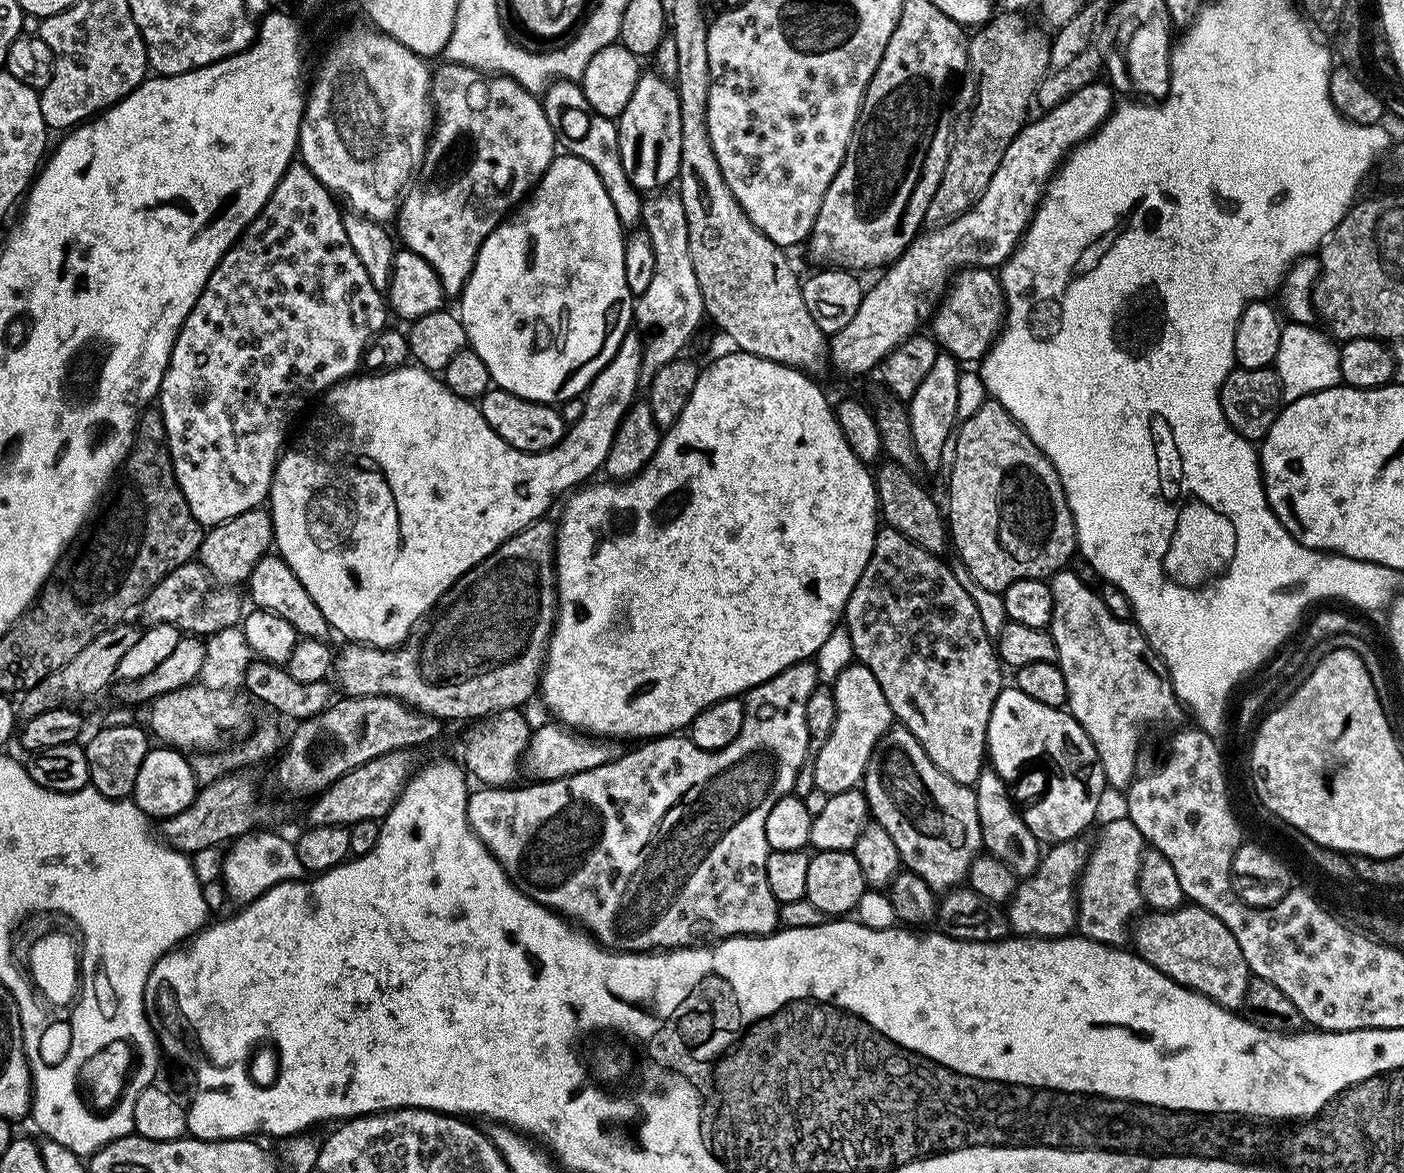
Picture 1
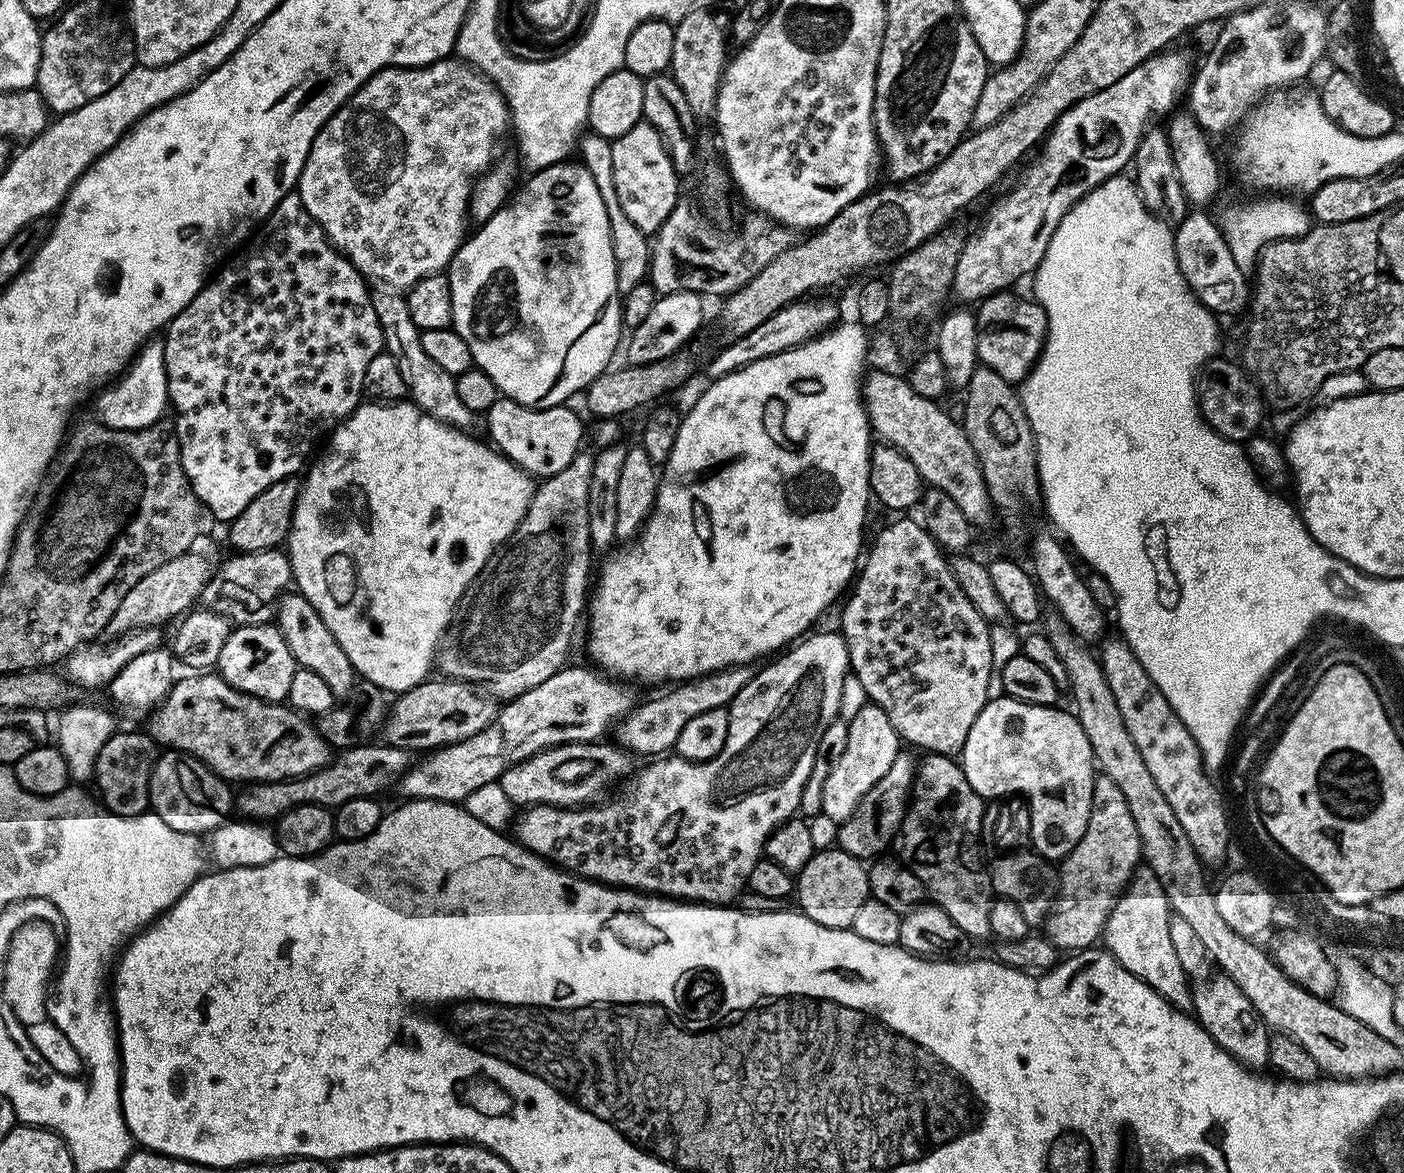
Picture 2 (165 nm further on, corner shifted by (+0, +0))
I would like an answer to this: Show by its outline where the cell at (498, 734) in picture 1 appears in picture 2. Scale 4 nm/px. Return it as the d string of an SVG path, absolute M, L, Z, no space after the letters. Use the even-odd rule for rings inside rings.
M612 742L604 743L559 744L557 748L548 748L510 766L498 782L513 806L545 804L555 808L579 808L591 805L605 795L603 792L611 784L620 779L621 783L634 768L633 757L625 749Z

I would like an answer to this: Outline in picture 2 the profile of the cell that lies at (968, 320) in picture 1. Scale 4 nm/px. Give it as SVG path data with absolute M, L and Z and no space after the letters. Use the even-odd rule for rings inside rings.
M1012 290L996 292L980 301L975 313L976 326L980 330L976 358L983 367L993 368L1002 374L1006 382L1019 386L1032 373L1032 367L1044 349L1044 339L1048 336L1048 319L1046 310L1035 299L1023 300L1014 293Z

